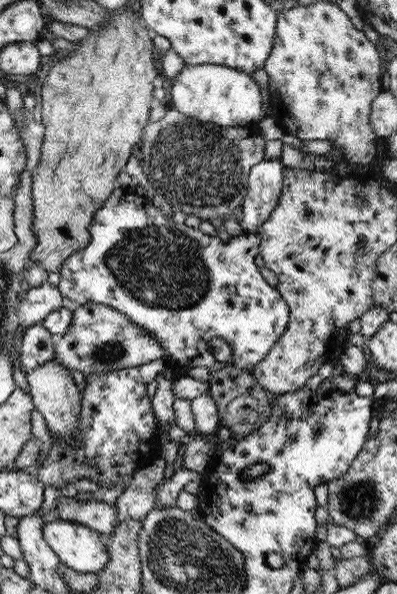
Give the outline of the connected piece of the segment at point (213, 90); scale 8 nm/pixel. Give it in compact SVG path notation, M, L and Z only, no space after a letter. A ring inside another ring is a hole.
M198 64L185 65L185 67L174 77L172 83L172 106L174 109L183 112L196 120L206 123L213 123L221 127L246 127L252 120L260 120L266 116L262 112L262 102L260 102L261 88L240 69L228 67L223 64Z

